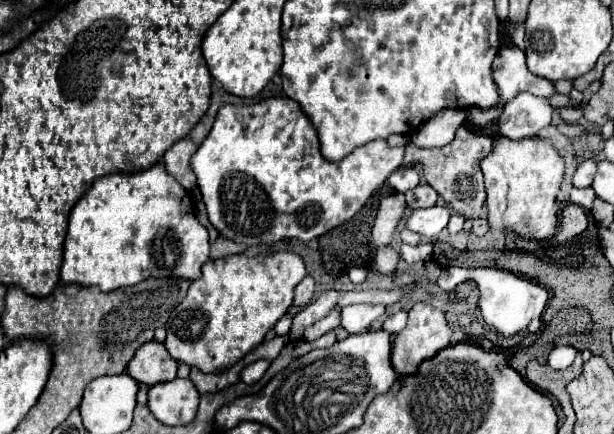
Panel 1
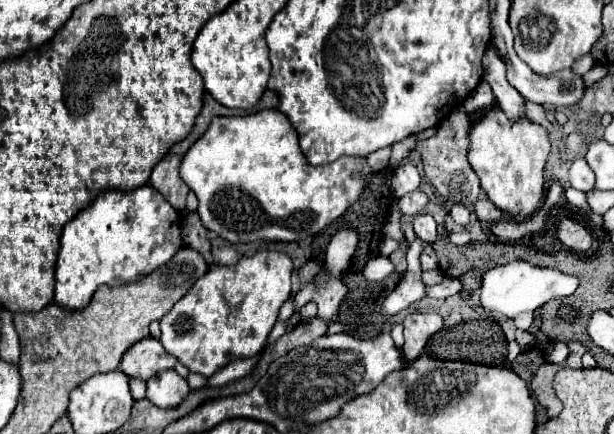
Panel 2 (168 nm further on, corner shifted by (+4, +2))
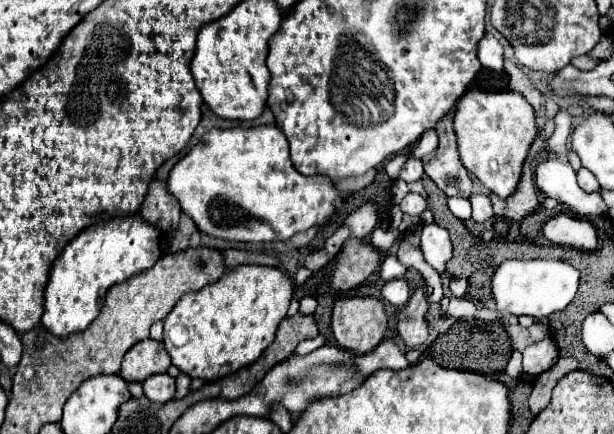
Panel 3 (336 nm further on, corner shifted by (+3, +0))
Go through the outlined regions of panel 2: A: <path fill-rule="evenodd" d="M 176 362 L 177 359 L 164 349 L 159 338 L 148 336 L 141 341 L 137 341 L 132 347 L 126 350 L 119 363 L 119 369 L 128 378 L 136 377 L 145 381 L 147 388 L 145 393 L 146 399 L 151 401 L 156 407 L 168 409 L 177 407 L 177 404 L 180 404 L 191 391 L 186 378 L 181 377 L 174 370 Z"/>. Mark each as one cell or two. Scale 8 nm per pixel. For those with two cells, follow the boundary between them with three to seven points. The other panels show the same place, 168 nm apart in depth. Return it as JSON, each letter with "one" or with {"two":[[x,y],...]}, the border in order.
{"A":{"two":[[173,368],[156,373],[145,381]]}}

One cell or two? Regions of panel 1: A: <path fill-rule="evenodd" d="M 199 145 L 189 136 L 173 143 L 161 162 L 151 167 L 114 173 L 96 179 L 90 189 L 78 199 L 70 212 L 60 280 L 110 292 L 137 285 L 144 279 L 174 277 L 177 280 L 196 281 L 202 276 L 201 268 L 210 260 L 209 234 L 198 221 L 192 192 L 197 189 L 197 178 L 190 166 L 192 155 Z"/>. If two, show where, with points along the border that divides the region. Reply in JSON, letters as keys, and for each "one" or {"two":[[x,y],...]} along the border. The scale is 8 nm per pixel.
{"A":{"two":[[160,162],[185,188],[192,191]]}}

